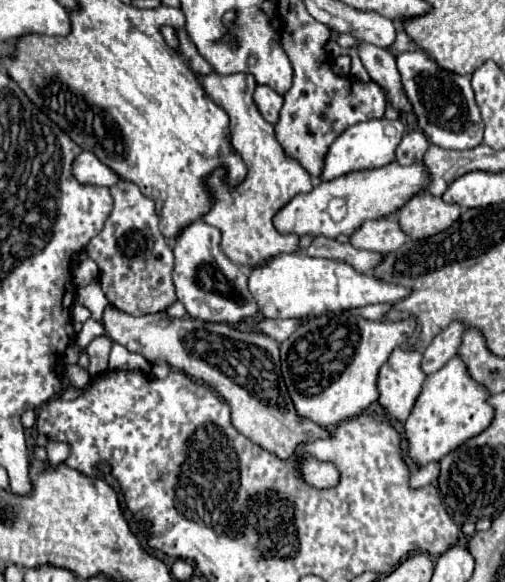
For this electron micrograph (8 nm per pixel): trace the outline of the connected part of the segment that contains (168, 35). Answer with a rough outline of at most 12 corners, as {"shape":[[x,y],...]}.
{"shape":[[163,26],[161,34],[165,42],[179,50],[181,42],[173,26]]}

